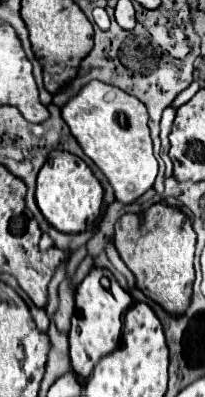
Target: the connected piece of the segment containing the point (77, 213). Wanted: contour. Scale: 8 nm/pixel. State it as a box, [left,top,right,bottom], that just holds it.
[36,151,104,233]

